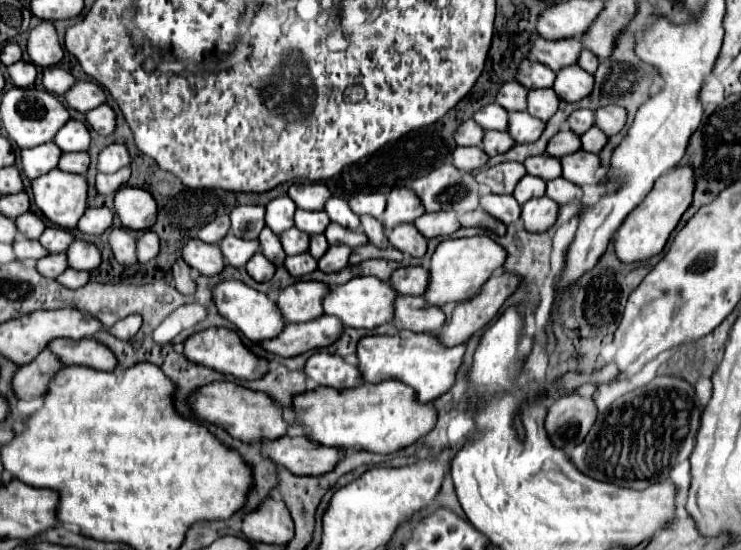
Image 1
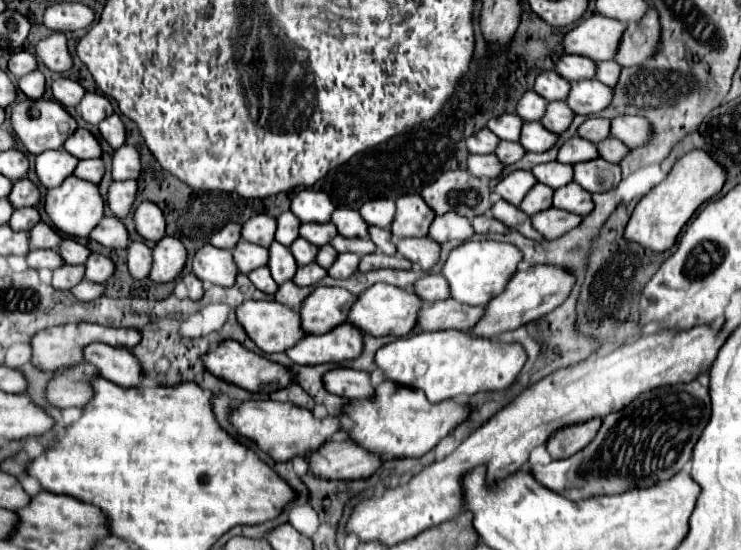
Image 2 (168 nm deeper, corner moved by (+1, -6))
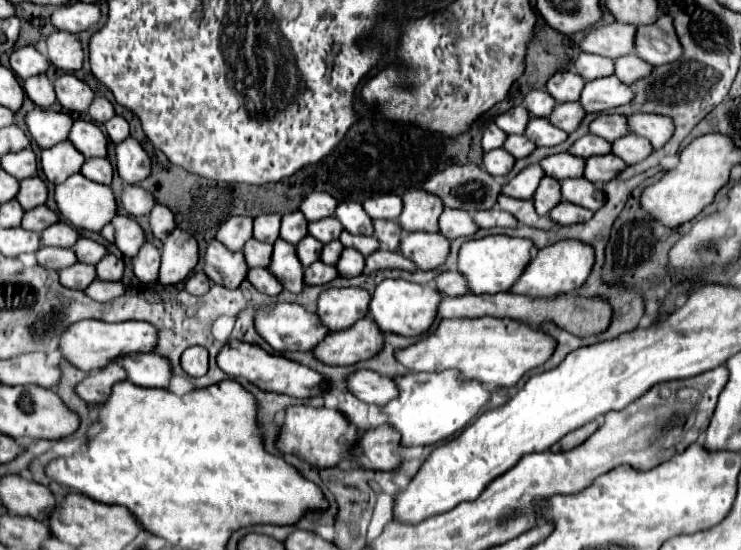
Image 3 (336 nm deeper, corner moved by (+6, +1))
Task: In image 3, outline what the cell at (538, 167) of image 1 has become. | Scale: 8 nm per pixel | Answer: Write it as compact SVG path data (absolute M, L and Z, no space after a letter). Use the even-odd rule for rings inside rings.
M569 152L563 154L553 154L541 160L541 166L545 168L547 176L553 176L555 180L565 180L565 178L577 178L583 176L585 168L585 158L573 156Z

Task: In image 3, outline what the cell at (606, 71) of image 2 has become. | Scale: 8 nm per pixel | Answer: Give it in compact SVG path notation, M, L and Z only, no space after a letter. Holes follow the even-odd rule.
M635 54L615 60L615 74L625 84L635 84L639 80L639 76L649 76L649 72L653 72L653 66L645 64L645 60L641 60Z

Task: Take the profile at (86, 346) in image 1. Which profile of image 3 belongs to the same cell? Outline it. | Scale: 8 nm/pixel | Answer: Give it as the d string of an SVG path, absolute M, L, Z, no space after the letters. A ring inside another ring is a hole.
M151 352L151 354L129 354L121 360L121 366L127 370L127 378L137 386L149 388L169 388L173 368L169 360Z

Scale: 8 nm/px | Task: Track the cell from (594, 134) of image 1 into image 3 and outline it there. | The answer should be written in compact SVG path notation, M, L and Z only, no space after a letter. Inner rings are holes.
M637 134L623 136L613 142L613 154L619 156L629 166L643 162L651 152L653 152L653 146L649 144L649 140L637 136Z

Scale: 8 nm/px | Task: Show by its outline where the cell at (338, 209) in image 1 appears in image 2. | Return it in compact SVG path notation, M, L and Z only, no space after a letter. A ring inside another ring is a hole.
M338 207L332 213L332 223L336 225L338 233L344 237L366 237L368 235L368 223L354 209Z

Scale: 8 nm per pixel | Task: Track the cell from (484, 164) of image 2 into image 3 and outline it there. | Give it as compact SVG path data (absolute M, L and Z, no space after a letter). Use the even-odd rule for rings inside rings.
M497 148L485 154L483 158L483 168L493 174L493 176L505 176L511 172L515 164L515 158L509 156L509 152L505 152L505 148Z

